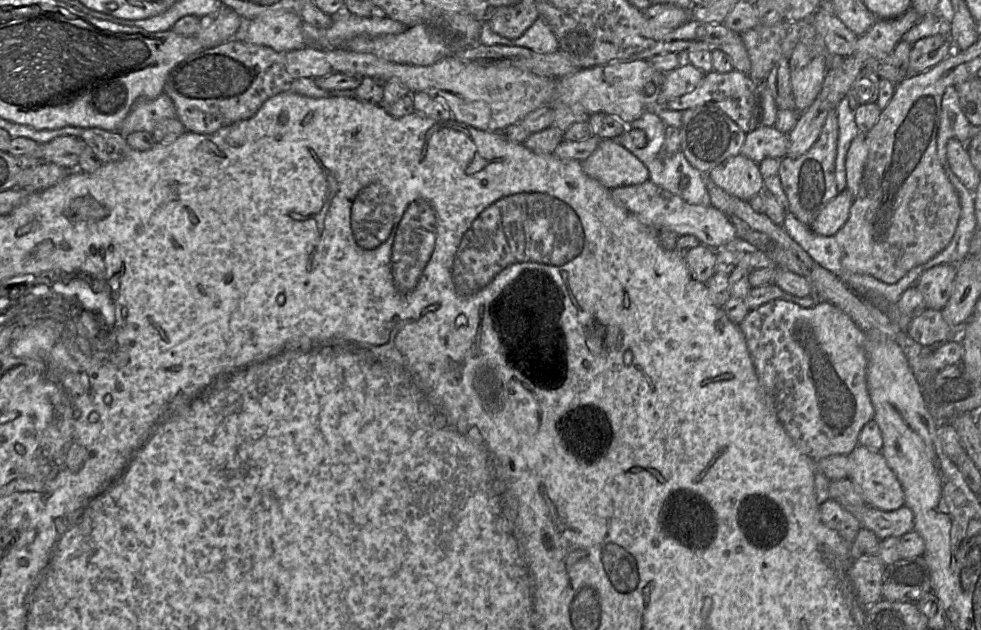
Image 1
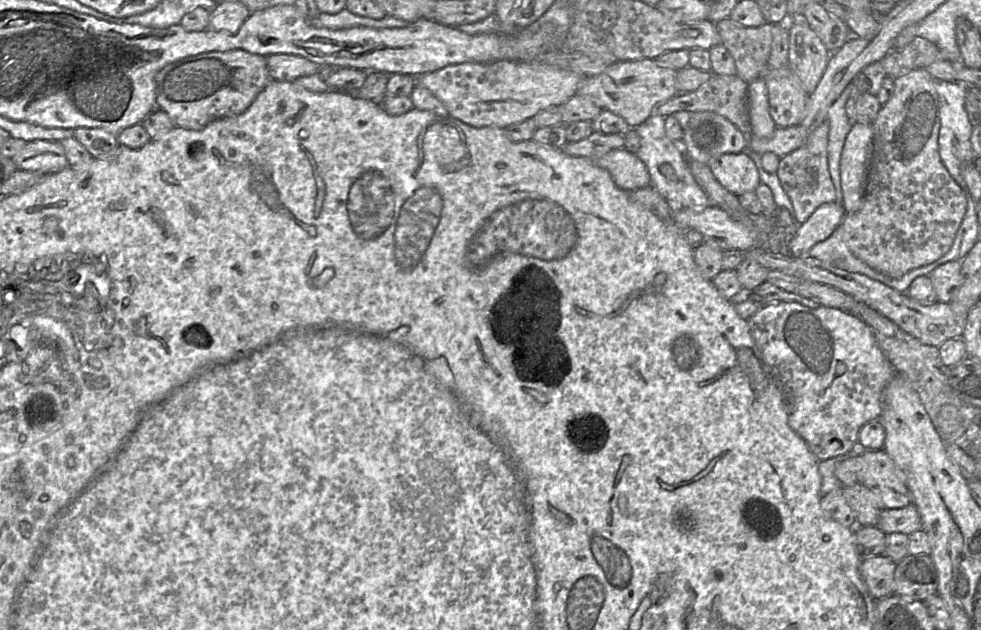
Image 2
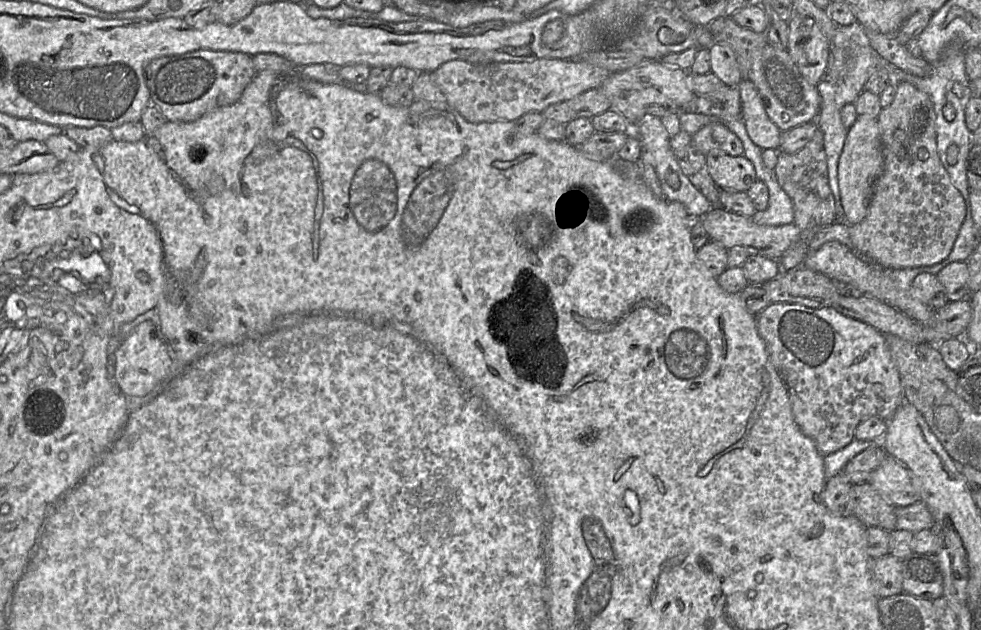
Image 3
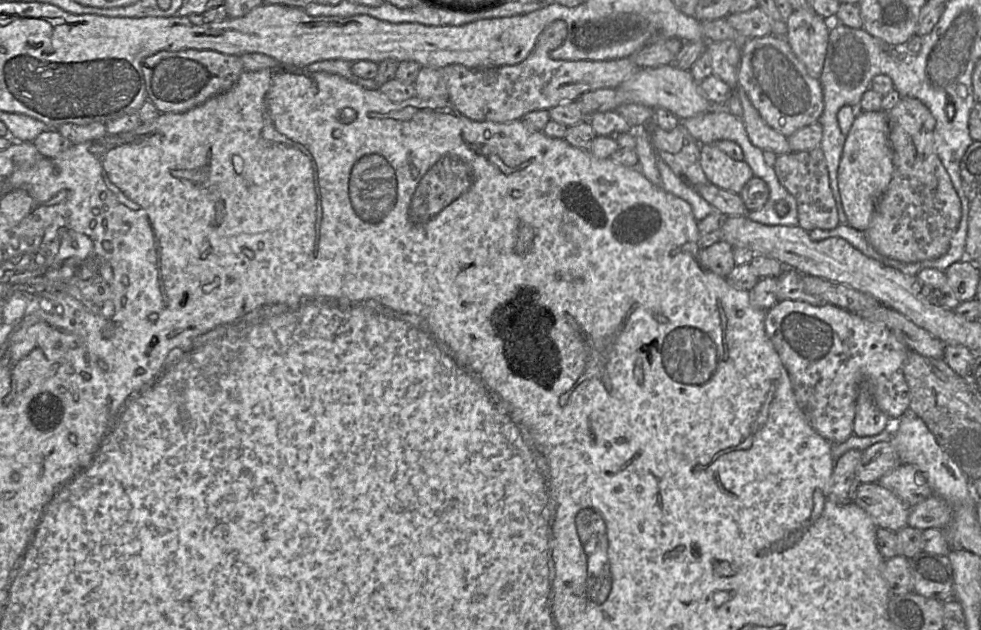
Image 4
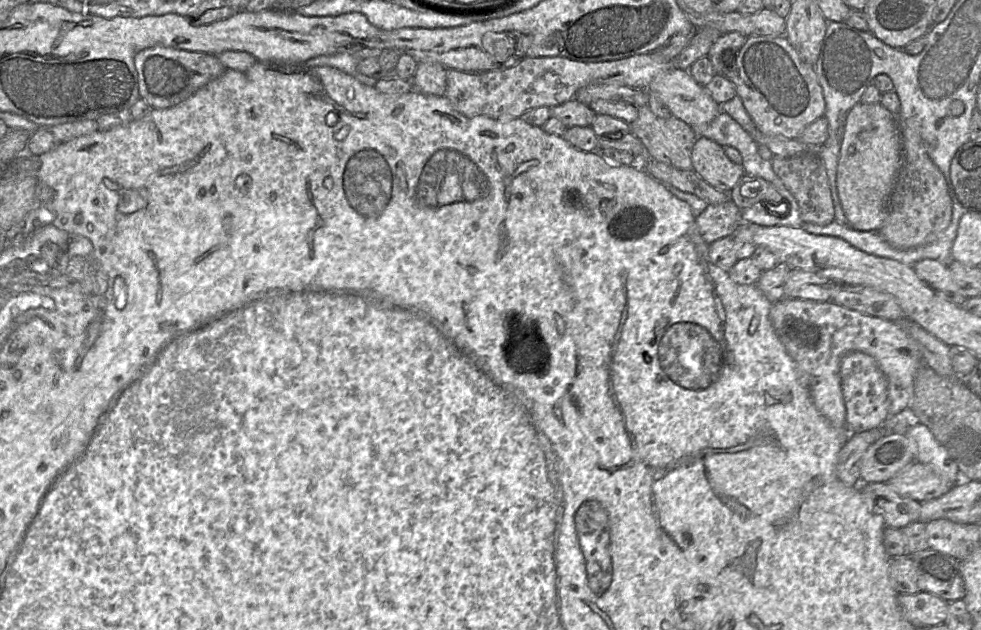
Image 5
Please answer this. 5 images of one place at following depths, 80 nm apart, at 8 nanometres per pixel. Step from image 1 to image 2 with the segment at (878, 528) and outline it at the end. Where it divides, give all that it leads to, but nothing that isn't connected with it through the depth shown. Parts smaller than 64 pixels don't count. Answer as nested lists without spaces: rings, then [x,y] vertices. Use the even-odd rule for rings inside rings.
[[[910,503],[898,509],[884,508],[876,525],[886,535],[891,533],[913,534],[921,530],[922,523],[917,508]]]

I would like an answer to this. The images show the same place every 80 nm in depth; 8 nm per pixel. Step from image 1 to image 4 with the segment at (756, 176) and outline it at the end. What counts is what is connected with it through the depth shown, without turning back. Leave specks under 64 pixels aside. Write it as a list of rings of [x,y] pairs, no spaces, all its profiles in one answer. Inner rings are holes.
[[[702,144],[700,151],[701,166],[707,180],[721,189],[739,194],[754,176],[744,160],[732,159],[714,144]]]

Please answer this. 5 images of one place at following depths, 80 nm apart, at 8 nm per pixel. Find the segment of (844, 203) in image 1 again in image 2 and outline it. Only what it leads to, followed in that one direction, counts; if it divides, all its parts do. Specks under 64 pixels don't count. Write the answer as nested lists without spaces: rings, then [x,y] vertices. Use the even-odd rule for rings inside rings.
[[[837,202],[821,205],[805,223],[794,228],[787,253],[795,258],[809,257],[810,249],[827,239],[840,226],[845,214],[843,205]]]

